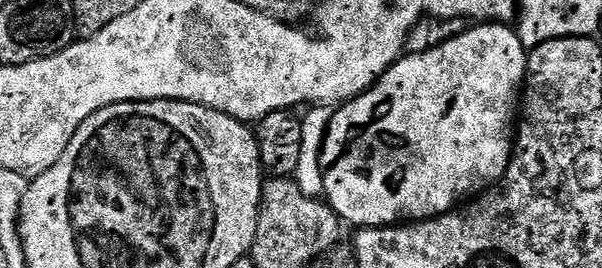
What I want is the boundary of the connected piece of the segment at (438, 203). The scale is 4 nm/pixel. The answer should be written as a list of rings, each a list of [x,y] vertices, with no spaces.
[[[486,21],[481,25],[471,27],[474,27],[471,31],[462,31],[459,35],[452,36],[447,43],[439,42],[429,49],[419,50],[417,52],[419,55],[407,54],[399,59],[393,67],[389,67],[378,78],[378,82],[374,86],[362,95],[341,104],[337,108],[338,111],[335,110],[331,114],[330,129],[326,133],[326,140],[322,142],[322,176],[324,177],[325,202],[330,204],[330,208],[337,213],[339,219],[347,224],[355,223],[355,228],[358,229],[402,225],[407,221],[437,219],[438,216],[455,210],[467,197],[477,196],[501,180],[502,174],[510,164],[512,124],[515,122],[516,112],[520,107],[520,92],[526,81],[528,50],[521,43],[517,30],[513,26]]]

